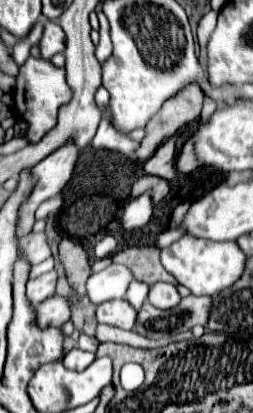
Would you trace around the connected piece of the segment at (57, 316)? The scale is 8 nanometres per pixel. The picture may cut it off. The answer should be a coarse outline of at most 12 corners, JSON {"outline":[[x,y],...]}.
{"outline":[[51,296],[37,306],[39,328],[61,328],[69,320],[67,300]]}

